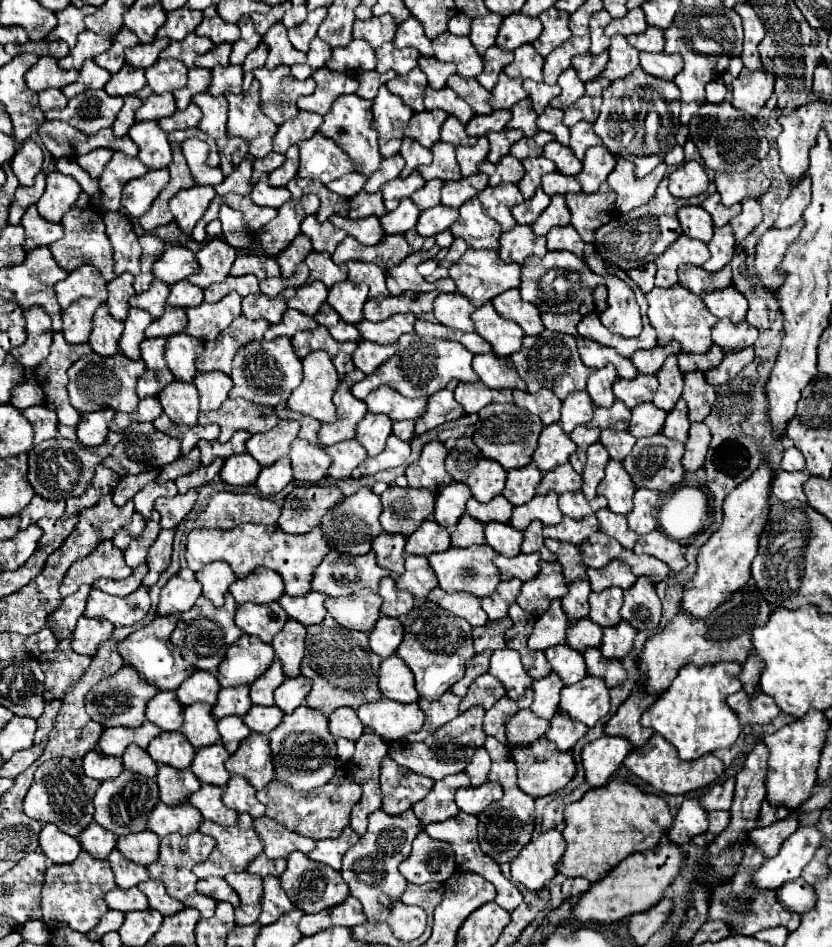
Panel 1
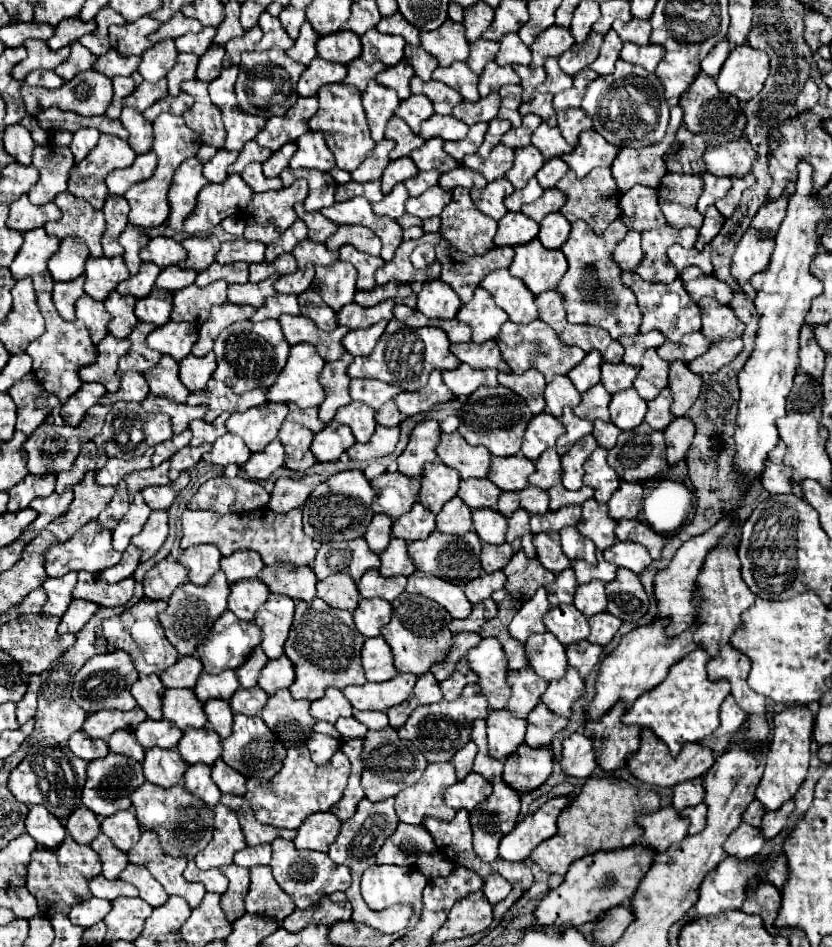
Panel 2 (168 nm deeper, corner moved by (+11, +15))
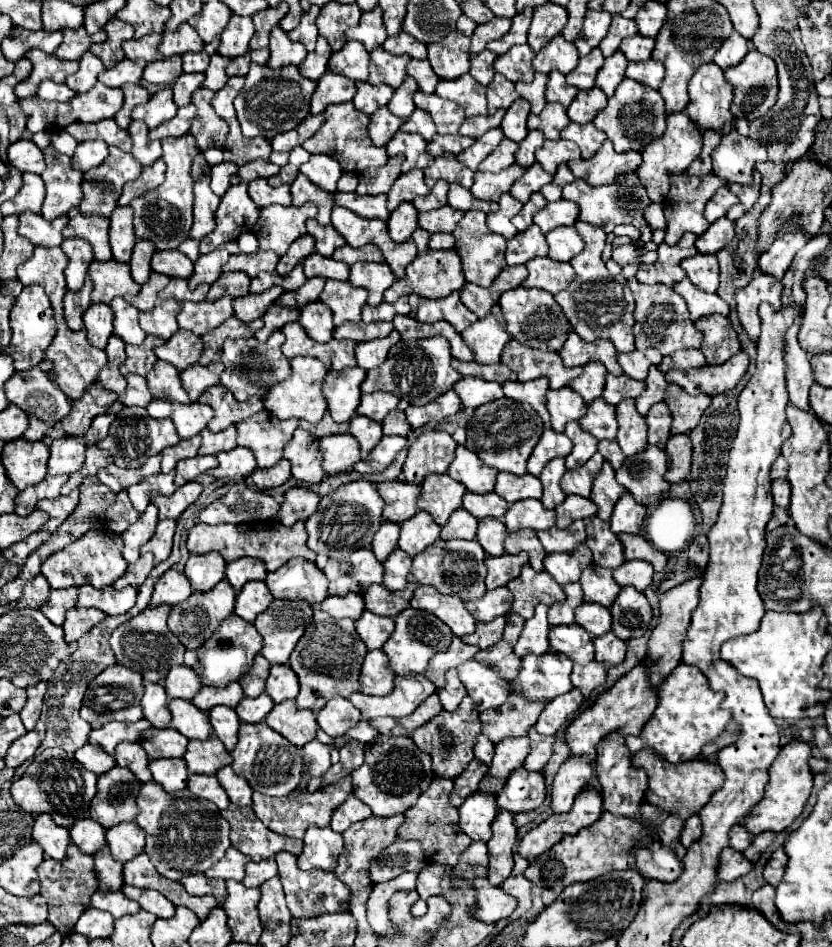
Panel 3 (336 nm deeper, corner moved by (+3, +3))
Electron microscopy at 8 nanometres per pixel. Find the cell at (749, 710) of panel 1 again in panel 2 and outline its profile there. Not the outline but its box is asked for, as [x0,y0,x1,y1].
[715,696,747,736]

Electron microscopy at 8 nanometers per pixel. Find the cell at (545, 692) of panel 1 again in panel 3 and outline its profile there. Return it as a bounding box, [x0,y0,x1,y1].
[481,694,543,744]

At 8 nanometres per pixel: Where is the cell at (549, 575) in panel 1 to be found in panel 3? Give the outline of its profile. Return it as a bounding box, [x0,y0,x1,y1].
[507,564,565,620]

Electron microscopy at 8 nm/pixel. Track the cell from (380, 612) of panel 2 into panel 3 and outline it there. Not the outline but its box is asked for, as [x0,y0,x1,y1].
[355,610,393,650]

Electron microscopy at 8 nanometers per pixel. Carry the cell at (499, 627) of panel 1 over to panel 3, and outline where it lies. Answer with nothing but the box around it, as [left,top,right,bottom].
[461,616,505,650]

